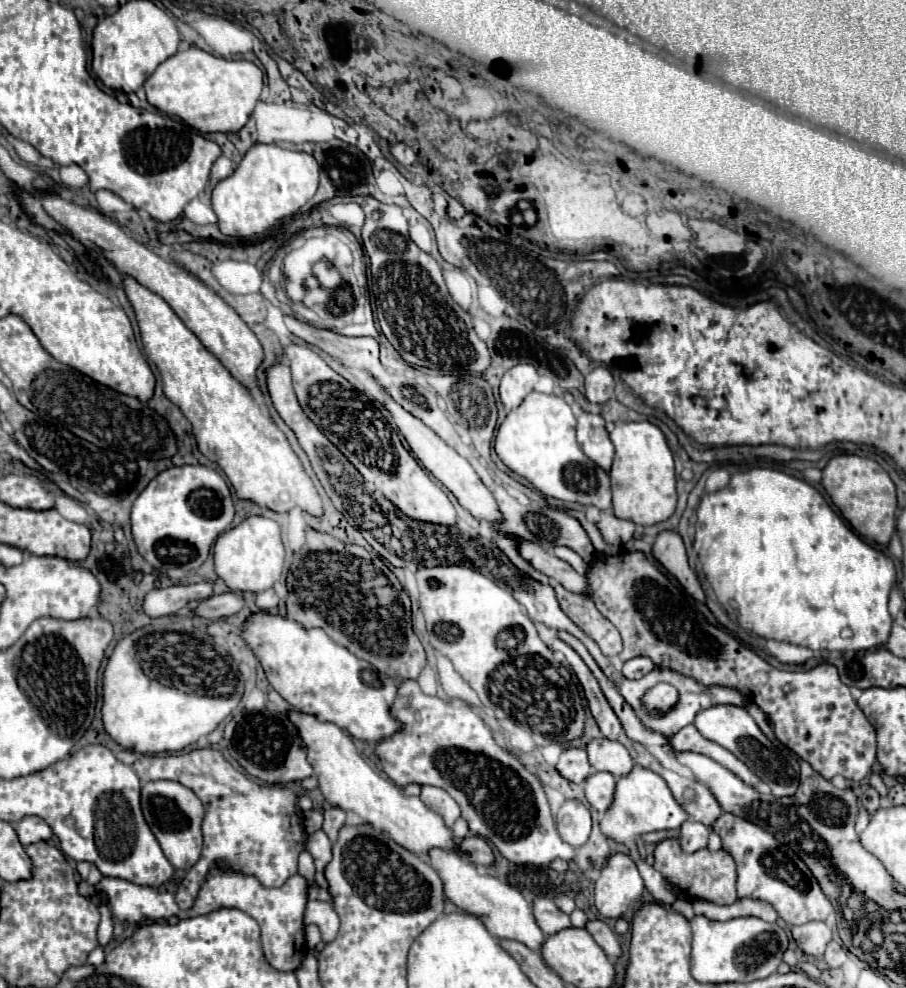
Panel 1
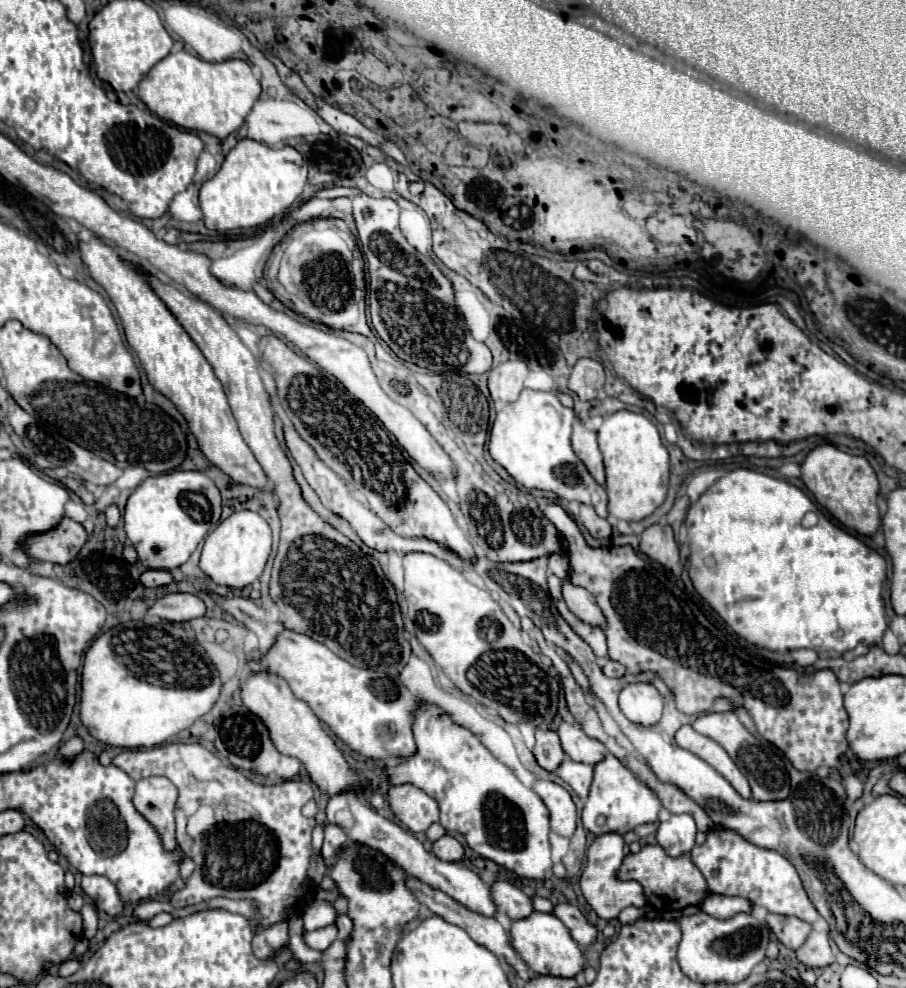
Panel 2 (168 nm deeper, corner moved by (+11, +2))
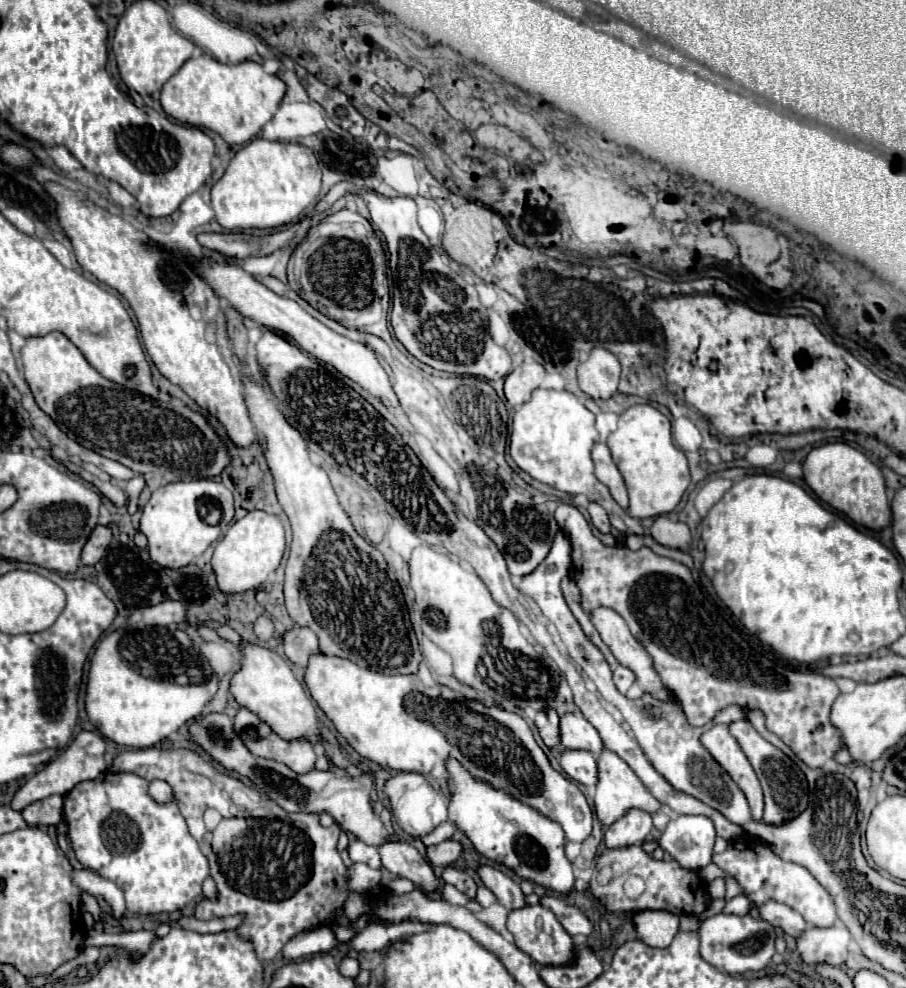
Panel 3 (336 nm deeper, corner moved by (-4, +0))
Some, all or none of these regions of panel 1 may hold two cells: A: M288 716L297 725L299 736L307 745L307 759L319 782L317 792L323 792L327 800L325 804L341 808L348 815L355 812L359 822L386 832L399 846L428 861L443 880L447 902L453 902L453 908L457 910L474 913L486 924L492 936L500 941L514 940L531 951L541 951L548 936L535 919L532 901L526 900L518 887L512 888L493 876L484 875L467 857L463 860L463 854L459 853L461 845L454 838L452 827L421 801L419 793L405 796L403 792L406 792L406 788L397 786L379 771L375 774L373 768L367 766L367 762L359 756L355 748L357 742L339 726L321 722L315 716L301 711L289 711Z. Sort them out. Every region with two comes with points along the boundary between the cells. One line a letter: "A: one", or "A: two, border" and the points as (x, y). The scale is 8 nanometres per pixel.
A: two, border (459, 853), (434, 849), (429, 853), (428, 861)

